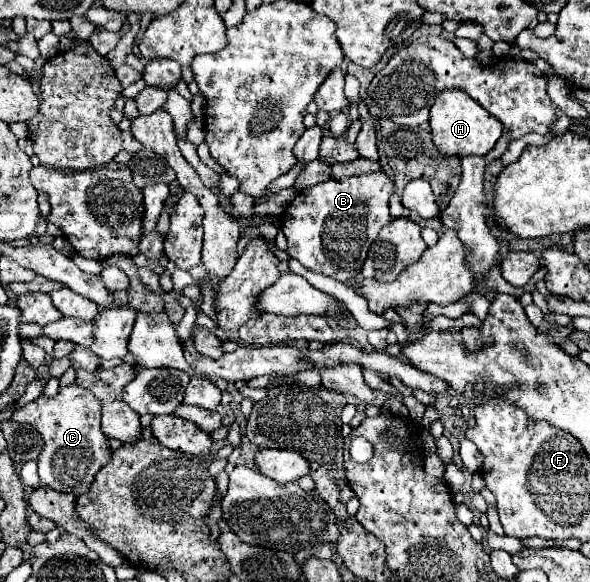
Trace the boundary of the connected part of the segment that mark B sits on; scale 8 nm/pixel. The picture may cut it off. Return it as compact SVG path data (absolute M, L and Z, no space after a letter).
M373 172L365 176L353 176L343 180L327 180L321 184L315 184L311 188L301 190L287 206L287 210L281 216L281 230L287 238L287 254L291 258L297 258L307 270L319 272L323 276L329 276L339 282L349 282L361 274L365 256L373 240L377 238L379 230L391 222L389 214L389 196L395 192L393 182L383 172Z

